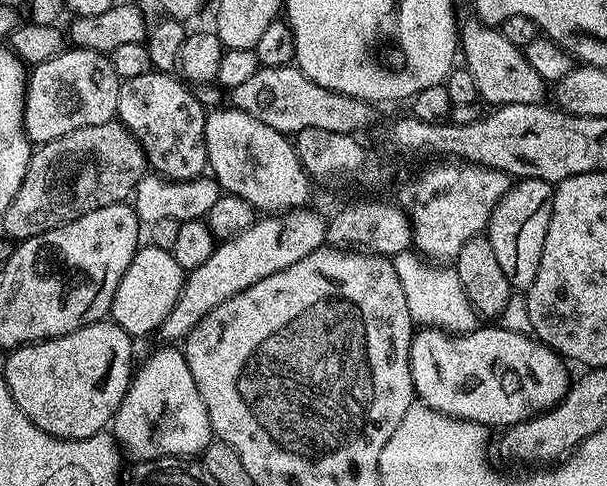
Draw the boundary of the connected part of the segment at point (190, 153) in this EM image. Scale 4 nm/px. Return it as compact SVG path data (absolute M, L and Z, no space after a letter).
M151 71L139 77L121 80L118 91L117 120L142 145L149 166L165 178L190 180L206 170L208 154L205 147L207 110L183 80L175 74Z

